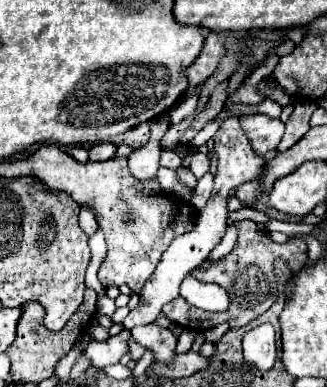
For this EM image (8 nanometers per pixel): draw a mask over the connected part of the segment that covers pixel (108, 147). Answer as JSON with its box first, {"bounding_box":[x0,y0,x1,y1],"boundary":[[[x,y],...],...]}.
{"bounding_box":[89,142,117,162],"boundary":[[[103,142],[103,144],[95,144],[89,152],[91,152],[91,162],[101,162],[101,160],[109,160],[115,156],[117,146],[111,142]]]}

